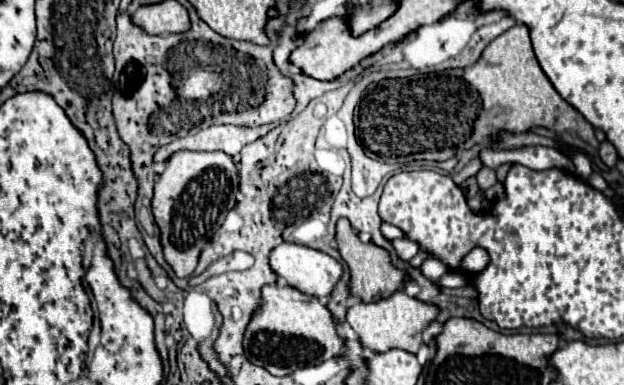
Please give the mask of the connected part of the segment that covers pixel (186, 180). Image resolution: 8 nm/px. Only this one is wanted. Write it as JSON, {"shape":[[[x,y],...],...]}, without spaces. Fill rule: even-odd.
{"shape":[[[175,152],[169,156],[167,168],[155,180],[151,210],[161,230],[165,262],[179,278],[187,278],[195,270],[199,252],[233,208],[237,190],[237,166],[225,152]]]}

